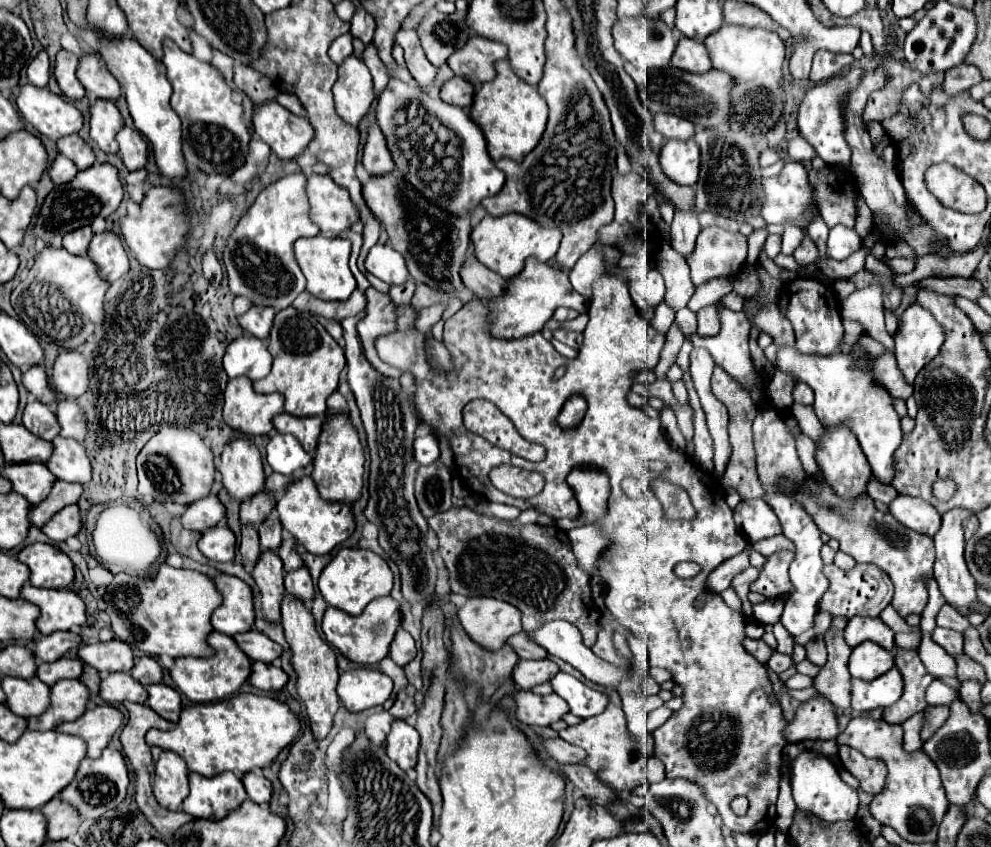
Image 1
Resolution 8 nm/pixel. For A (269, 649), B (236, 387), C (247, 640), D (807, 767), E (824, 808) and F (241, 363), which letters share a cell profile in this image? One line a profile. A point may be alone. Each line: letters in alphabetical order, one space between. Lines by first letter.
A C
B
D E
F

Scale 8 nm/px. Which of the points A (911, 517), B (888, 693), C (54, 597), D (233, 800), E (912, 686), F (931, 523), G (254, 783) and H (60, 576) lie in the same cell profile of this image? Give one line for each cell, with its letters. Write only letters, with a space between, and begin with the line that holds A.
A F
B
C
D
E
G
H

